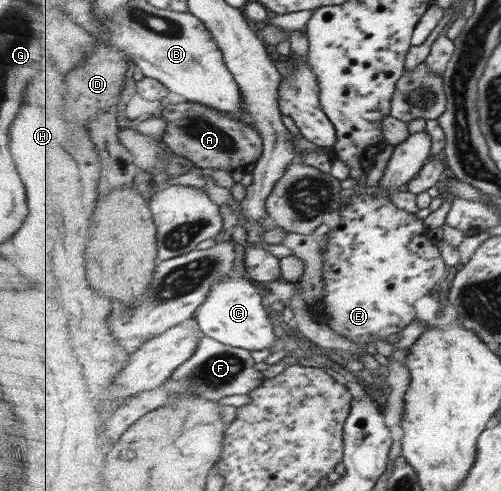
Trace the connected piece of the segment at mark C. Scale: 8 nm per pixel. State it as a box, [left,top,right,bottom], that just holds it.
[194,276,277,352]

